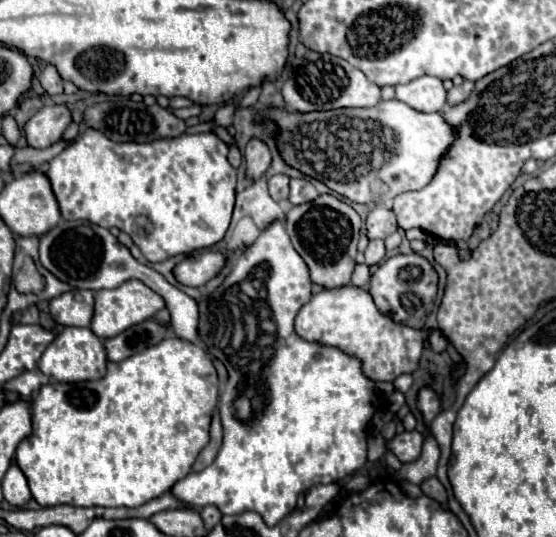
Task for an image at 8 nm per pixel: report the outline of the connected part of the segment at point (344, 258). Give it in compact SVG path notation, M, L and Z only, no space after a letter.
M321 194L309 204L293 206L287 212L287 224L285 224L295 250L309 266L311 282L327 290L351 284L351 274L357 256L357 242L359 242L359 226L361 226L359 214L355 214L355 210L349 204L341 202L333 194Z

